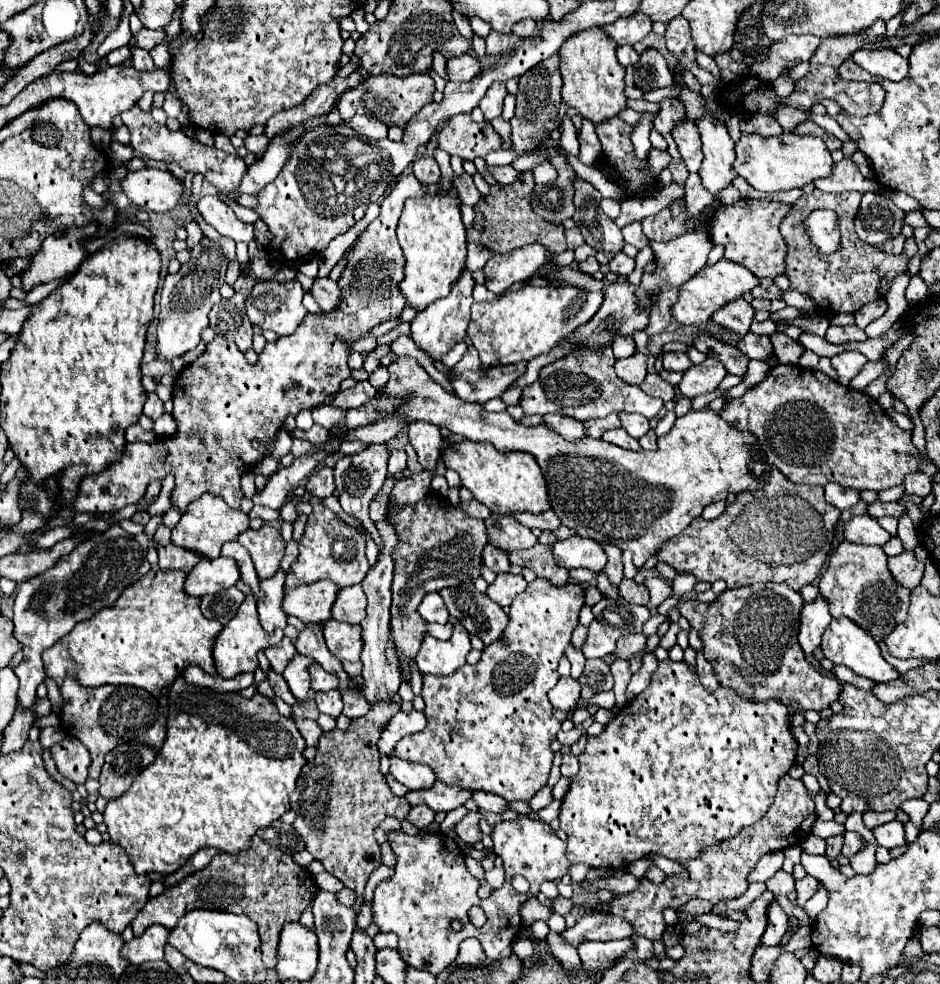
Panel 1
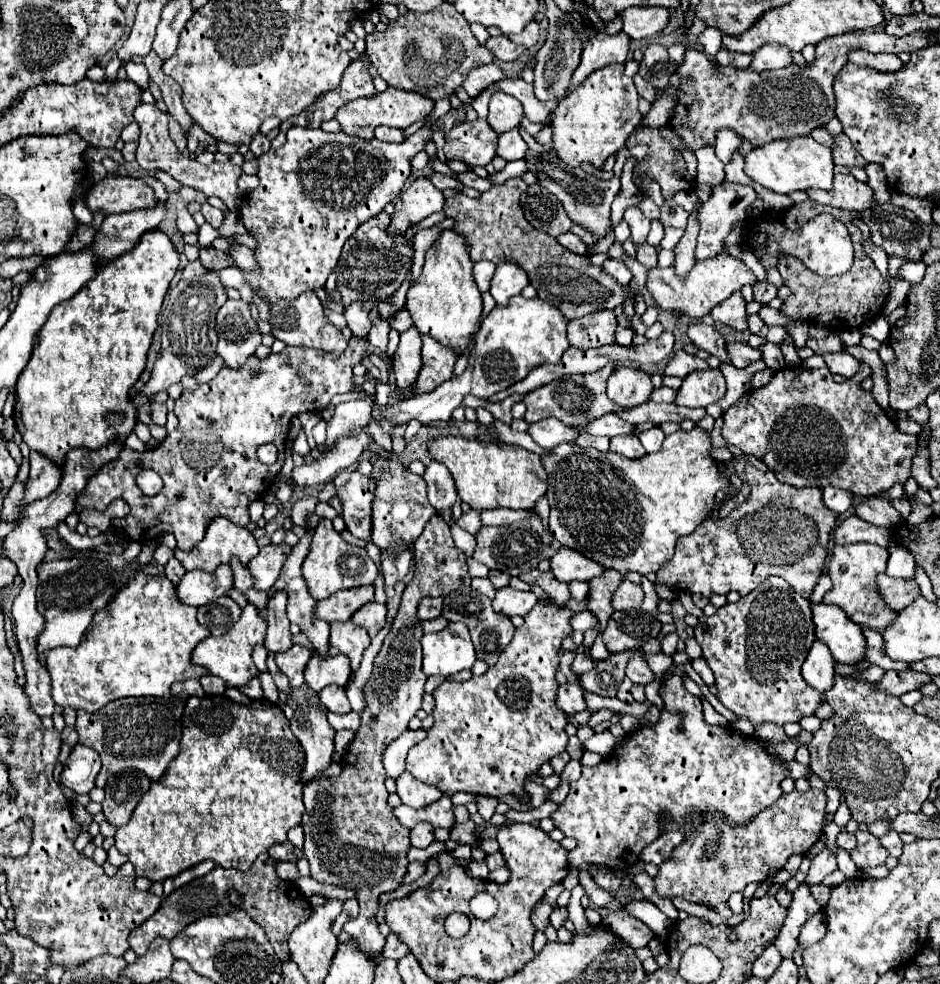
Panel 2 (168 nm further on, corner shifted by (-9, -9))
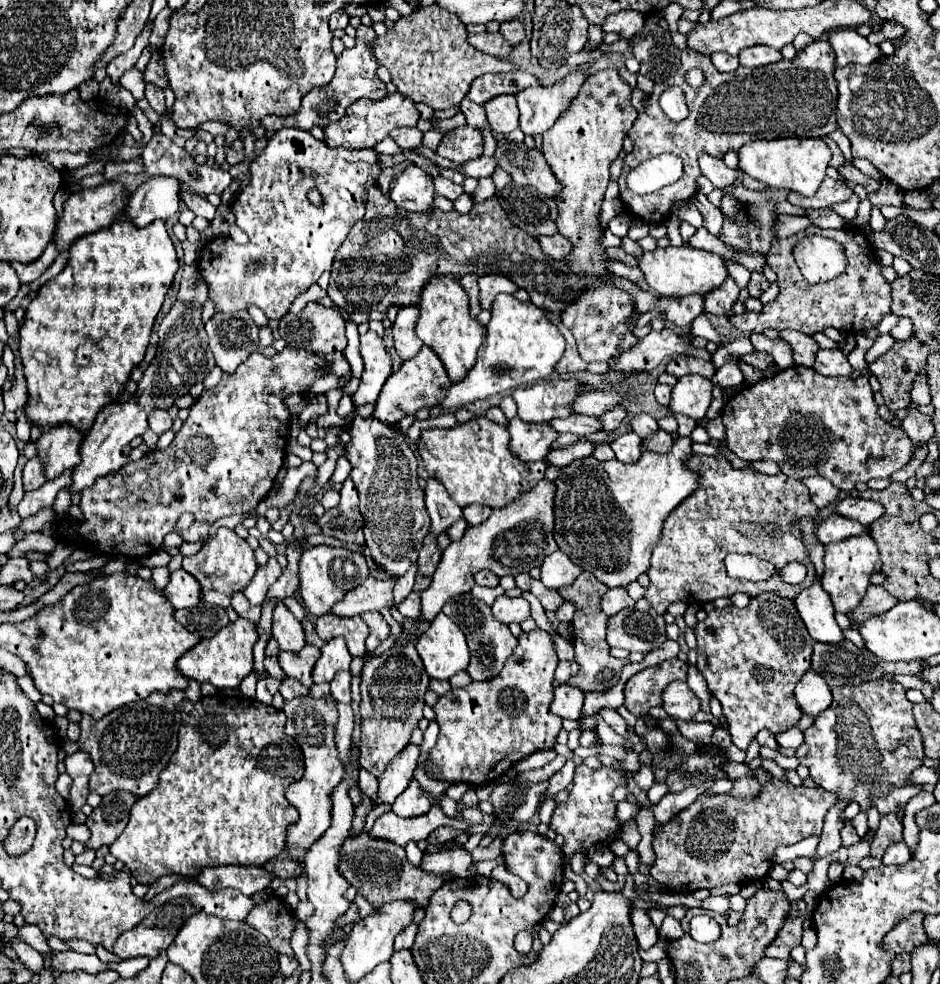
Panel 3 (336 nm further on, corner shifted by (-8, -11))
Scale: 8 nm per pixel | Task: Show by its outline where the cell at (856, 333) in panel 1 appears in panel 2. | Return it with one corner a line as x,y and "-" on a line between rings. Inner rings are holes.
834,331
834,333
830,333
828,337
824,337
824,339
808,339
808,343
806,343
814,353
818,353
818,355
824,355
824,353
836,353
836,351
842,351
842,347
844,347
844,341
842,341
842,337

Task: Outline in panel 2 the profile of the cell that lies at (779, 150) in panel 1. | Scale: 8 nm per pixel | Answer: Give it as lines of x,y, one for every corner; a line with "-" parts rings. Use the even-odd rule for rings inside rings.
810,135
808,137
794,137
784,141
772,141
764,147
754,147
746,155
746,175
764,185
766,189
782,195
790,195
792,191
806,191
812,187
830,189
834,177
834,163
832,153
828,147
816,143

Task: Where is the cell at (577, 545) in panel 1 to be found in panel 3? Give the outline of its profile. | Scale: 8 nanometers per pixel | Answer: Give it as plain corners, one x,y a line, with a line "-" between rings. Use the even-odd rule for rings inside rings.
561,551
551,553
541,563
541,583
549,589
559,589
559,587
571,585
575,581
575,577
579,577
579,573
581,573
581,567
571,563
571,559

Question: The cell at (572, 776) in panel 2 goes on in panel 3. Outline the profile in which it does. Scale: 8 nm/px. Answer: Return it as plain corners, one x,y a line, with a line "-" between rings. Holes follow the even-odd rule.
569,759
569,761
563,765
563,769
557,771
557,773
551,777
551,781
549,781
551,789
553,789
555,793
563,791
563,789
573,781
573,771
575,771
575,763

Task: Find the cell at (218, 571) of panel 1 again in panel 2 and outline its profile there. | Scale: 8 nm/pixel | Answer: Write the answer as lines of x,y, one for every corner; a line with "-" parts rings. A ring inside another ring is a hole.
218,565
214,573
204,571
188,571
178,589
178,599
186,605
200,607
206,603
216,601
216,597
228,595
232,589
232,567
230,565

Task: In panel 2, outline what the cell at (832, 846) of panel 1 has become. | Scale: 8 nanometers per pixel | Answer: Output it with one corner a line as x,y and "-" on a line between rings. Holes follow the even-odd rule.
842,831
842,833
838,835
838,839
836,839
836,845
838,845
840,849
852,851
852,849
856,849
856,835
854,835
854,833
848,833
848,831

